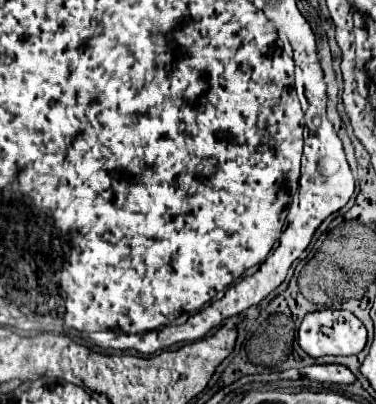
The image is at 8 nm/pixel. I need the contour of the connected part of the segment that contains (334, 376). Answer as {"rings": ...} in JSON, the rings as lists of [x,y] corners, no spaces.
{"rings":[[[326,363],[326,365],[310,365],[304,367],[302,375],[306,375],[312,381],[322,381],[322,383],[338,383],[338,385],[350,385],[356,381],[352,371],[346,365],[338,363]]]}

